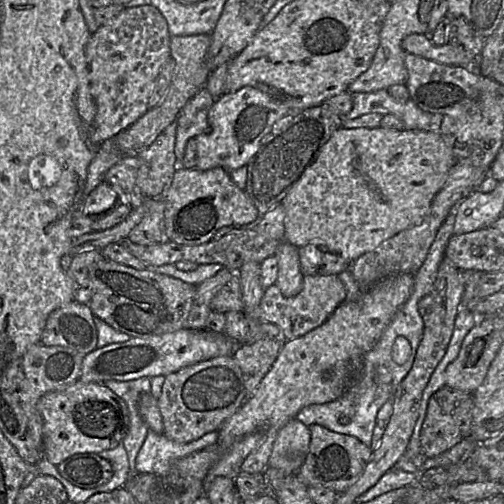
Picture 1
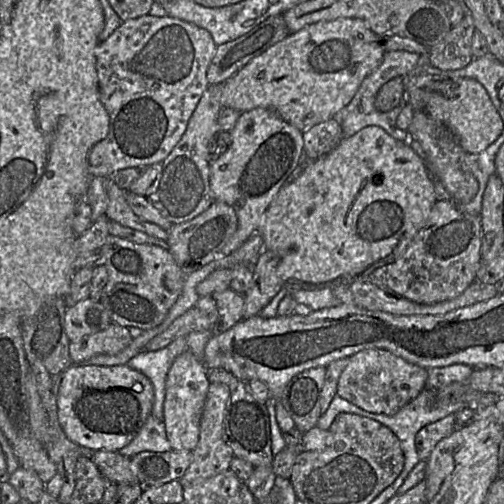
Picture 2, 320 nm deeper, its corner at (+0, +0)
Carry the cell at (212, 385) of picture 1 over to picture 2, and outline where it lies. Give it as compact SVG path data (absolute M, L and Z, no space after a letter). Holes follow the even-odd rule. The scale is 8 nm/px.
M210 383L200 420L200 433L197 446L192 450L192 461L184 476L179 480L183 487L197 479L207 479L229 470L234 458L232 449L223 439L223 419L230 399L230 390L221 383Z

